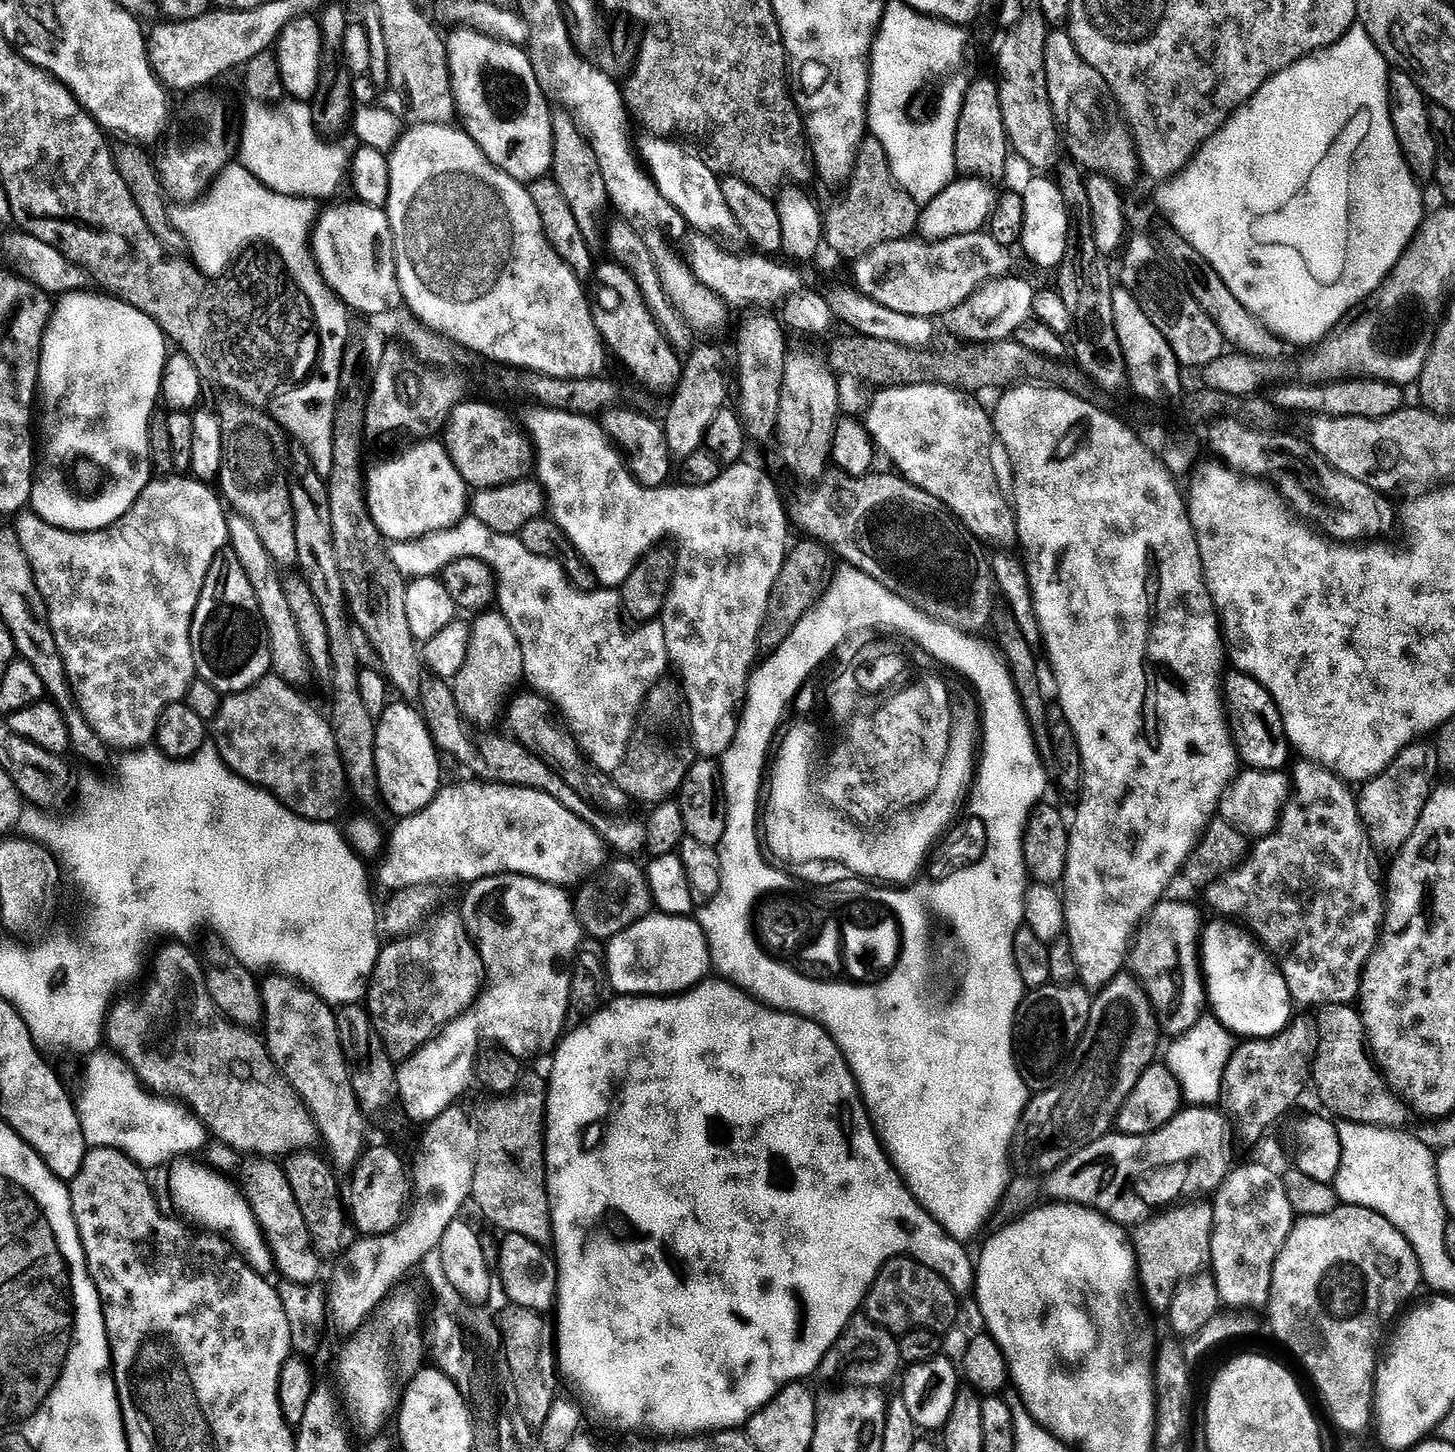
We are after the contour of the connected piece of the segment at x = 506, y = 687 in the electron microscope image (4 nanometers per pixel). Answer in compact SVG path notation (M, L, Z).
M490 608L481 611L477 616L479 617L476 622L474 620L471 625L471 648L467 654L467 661L453 681L458 683L458 688L480 688L482 686L493 694L508 691L508 693L511 693L513 691L512 683L515 682L516 677L525 675L524 651L521 639L516 633L513 623L503 611Z

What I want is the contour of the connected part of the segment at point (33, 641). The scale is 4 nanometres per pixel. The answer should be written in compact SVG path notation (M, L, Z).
M8 616L5 620L10 626L12 637L16 643L17 653L21 657L25 656L32 671L40 676L40 683L50 695L51 703L60 707L60 712L64 715L64 721L68 726L68 742L71 751L77 752L88 764L104 764L108 760L109 745L101 740L99 734L88 723L84 713L80 711L80 706L76 702L76 696L72 693L72 685L68 683L68 673L64 671L64 659L60 657L60 650L56 635L48 620L37 620L35 616Z

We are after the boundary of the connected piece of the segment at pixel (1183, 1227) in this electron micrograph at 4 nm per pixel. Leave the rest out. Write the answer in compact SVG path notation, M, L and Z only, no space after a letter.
M1188 1204L1185 1208L1180 1207L1161 1211L1147 1224L1139 1225L1140 1248L1136 1252L1144 1252L1144 1268L1148 1268L1148 1280L1160 1280L1160 1294L1171 1293L1189 1278L1203 1273L1209 1267L1213 1255L1213 1236L1216 1233L1216 1213L1213 1205Z

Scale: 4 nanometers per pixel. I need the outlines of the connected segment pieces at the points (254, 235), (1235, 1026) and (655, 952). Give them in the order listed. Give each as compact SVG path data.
M232 162L228 167L222 169L220 175L212 181L211 187L203 195L181 203L179 206L181 206L180 209L176 208L171 213L172 223L186 237L187 245L192 250L194 248L195 261L213 268L216 262L210 254L225 256L252 245L268 245L275 251L282 252L282 260L287 261L289 268L296 268L296 272L300 272L300 268L304 268L304 272L308 272L308 276L312 276L312 292L316 292L316 307L314 308L324 308L324 312L328 312L328 308L332 308L332 304L328 304L328 284L316 265L310 247L310 233L318 217L318 208L315 208L317 205L311 199L278 193L264 185L243 164Z
M1228 918L1214 919L1216 920L1210 921L1209 924L1207 921L1207 923L1203 925L1202 939L1200 942L1200 958L1202 961L1202 971L1204 974L1204 987L1208 990L1208 1003L1211 1011L1214 1013L1216 1019L1221 1020L1223 1024L1228 1027L1229 1032L1235 1034L1237 1037L1253 1038L1278 1035L1281 1031L1292 1024L1294 1020L1294 1013L1292 1014L1292 1008L1294 1009L1294 1001L1291 996L1291 991L1288 988L1287 978L1284 976L1283 972L1281 972L1281 965L1277 963L1275 959L1273 959L1268 948L1266 948L1265 945L1262 944L1247 927L1241 926L1239 923L1233 922Z
M652 912L609 940L606 948L610 986L620 996L682 994L701 983L712 968L707 933L690 916Z

